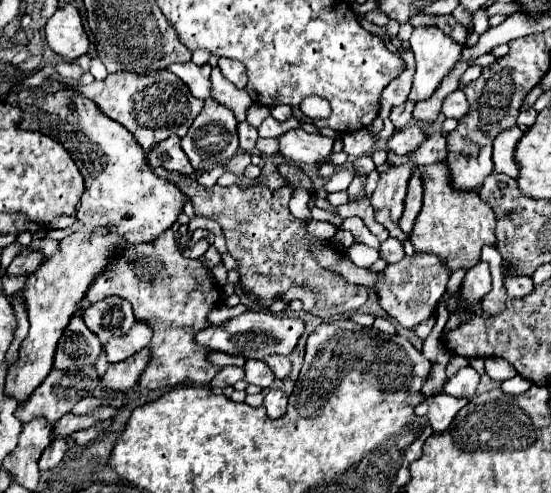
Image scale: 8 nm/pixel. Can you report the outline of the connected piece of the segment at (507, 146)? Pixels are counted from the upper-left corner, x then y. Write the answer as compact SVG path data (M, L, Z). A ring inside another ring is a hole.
M514 125L508 131L502 131L502 135L498 135L494 139L492 161L494 161L496 173L518 177L518 165L514 163L514 147L522 135L524 135L522 129L518 125Z

